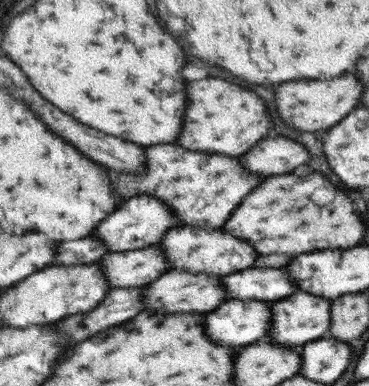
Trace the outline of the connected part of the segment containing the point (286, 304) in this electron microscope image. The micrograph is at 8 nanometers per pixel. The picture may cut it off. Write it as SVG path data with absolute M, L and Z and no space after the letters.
M297 290L292 296L269 301L272 310L269 339L266 342L279 346L301 348L306 343L327 337L332 316L332 300Z

